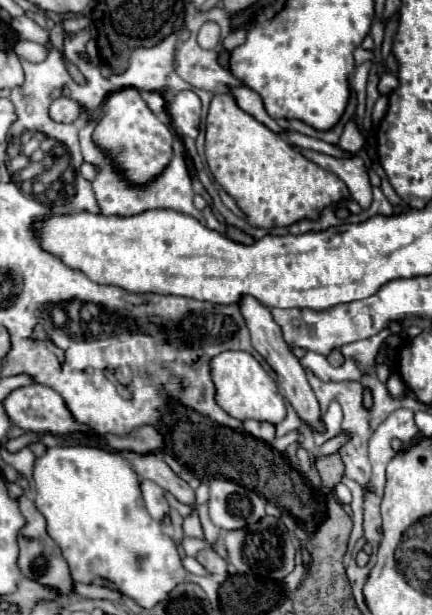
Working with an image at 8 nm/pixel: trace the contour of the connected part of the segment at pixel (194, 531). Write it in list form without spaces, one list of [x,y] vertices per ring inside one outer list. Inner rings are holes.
[[[193,512],[189,518],[183,520],[183,532],[185,532],[185,536],[201,538],[201,540],[203,540],[203,530],[201,530],[201,524],[199,524],[199,518],[197,518],[197,512]]]

